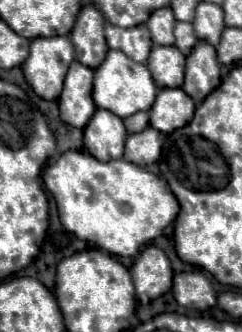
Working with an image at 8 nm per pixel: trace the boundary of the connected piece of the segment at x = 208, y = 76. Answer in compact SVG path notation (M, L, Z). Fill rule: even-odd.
M199 41L187 57L183 91L199 105L221 83L221 69L217 63L215 47Z

